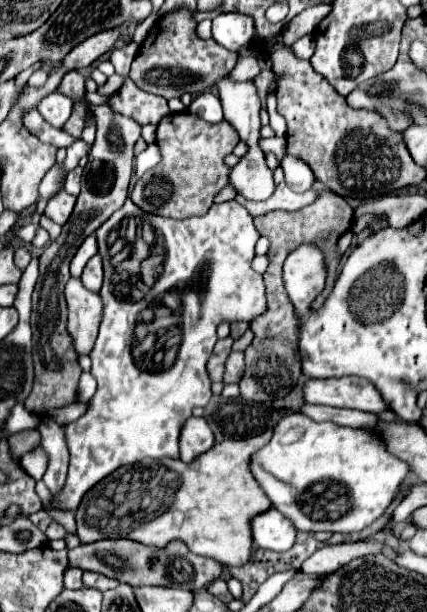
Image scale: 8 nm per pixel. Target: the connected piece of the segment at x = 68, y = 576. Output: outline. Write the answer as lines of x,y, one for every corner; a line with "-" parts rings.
69,567
65,571
65,587
67,589
81,589
83,587
81,575
83,575
83,571
79,567

